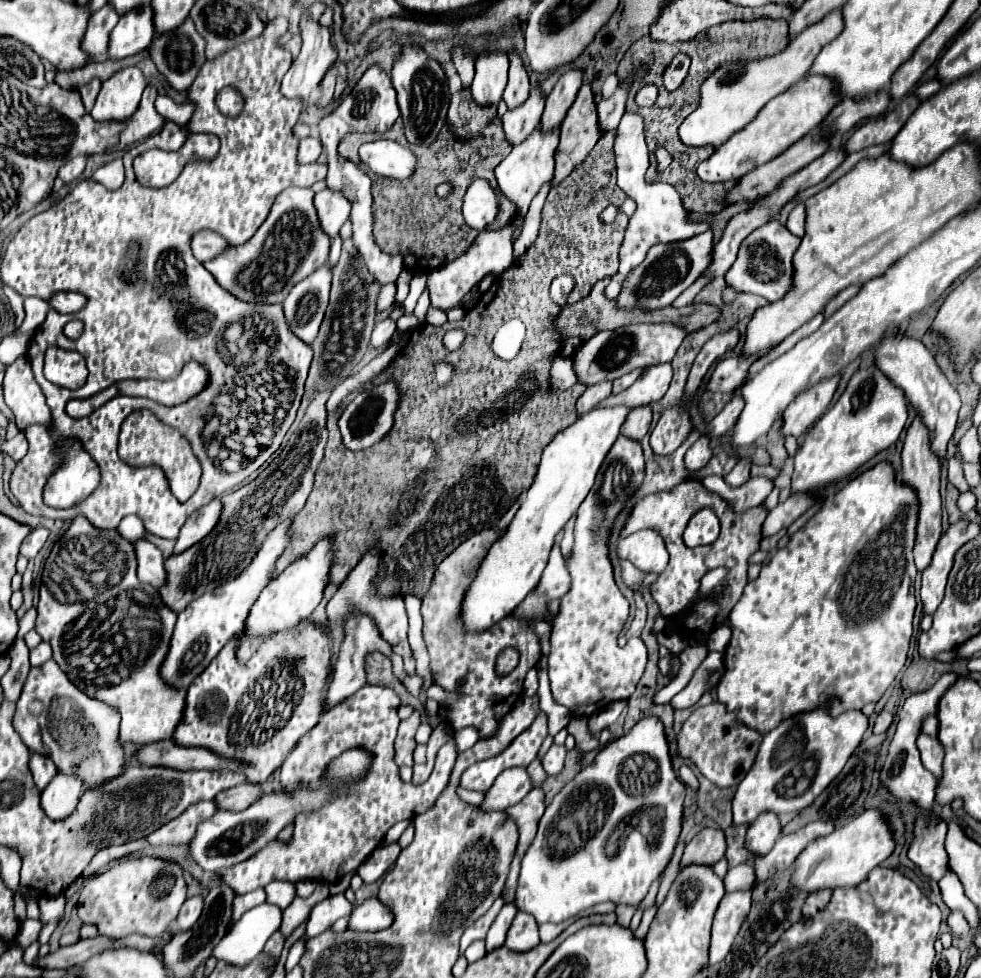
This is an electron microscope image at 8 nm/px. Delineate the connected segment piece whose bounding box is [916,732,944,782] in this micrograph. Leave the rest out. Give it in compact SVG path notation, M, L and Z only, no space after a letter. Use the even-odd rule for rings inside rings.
M920 732L916 744L920 750L920 758L926 770L930 770L936 776L936 782L942 780L942 760L944 760L944 746L940 744L940 740L930 742L932 738L924 732Z

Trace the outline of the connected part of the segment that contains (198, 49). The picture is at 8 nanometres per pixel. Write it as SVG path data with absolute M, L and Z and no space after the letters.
M186 18L176 30L170 30L170 32L164 32L164 34L156 34L148 52L150 52L150 60L156 64L158 72L166 78L168 86L178 90L178 92L184 92L194 82L200 66L206 62L204 46L206 46L206 42L196 32L194 22L190 18Z

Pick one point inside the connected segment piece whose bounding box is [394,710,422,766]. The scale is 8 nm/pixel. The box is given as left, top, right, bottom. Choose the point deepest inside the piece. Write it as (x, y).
(405, 743)

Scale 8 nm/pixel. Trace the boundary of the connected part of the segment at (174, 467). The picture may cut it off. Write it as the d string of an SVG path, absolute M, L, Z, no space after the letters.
M138 410L126 418L120 430L118 454L130 466L148 466L148 464L160 466L166 472L172 494L178 498L178 502L186 502L200 486L202 468L190 448L190 442L176 428L160 422L150 410Z

